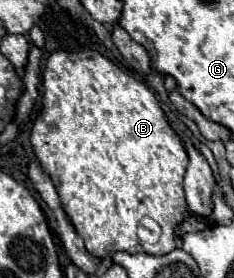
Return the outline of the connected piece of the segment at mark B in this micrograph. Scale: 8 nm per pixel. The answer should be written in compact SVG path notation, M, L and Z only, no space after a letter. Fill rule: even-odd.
M87 50L87 52L53 52L45 64L45 72L43 72L43 98L41 98L41 114L35 120L33 128L31 128L31 144L35 150L35 156L39 158L39 164L43 168L43 172L53 180L55 190L59 194L59 202L69 218L69 222L73 224L75 232L85 240L85 248L89 250L89 254L97 256L97 258L105 258L111 256L119 250L129 252L129 254L137 254L137 252L149 252L153 256L163 256L169 254L175 248L175 236L177 236L177 226L185 220L185 216L189 214L187 202L185 202L185 192L183 192L183 176L185 176L185 168L187 168L187 152L183 148L181 138L175 134L175 130L169 126L165 112L161 110L155 94L151 92L151 88L147 84L143 84L141 80L137 80L131 74L125 74L123 70L119 70L111 60L107 60L105 56L101 56L95 50Z

